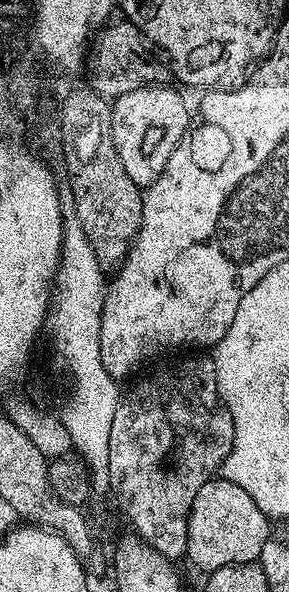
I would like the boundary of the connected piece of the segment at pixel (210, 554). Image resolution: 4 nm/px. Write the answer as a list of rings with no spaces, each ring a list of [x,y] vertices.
[[[224,478],[211,479],[199,486],[199,494],[195,494],[195,502],[191,502],[185,556],[205,574],[219,570],[219,566],[260,561],[263,546],[271,539],[269,527],[269,517],[255,506],[255,498],[251,498],[247,490]]]

